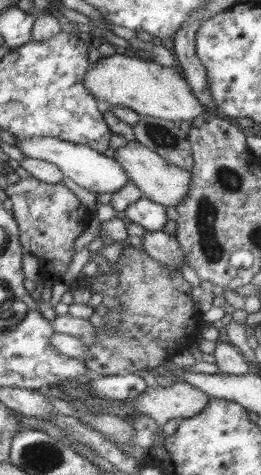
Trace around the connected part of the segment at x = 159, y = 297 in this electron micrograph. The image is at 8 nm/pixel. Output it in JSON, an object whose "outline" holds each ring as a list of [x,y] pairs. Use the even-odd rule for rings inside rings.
{"outline":[[[125,246],[118,260],[109,264],[113,271],[112,277],[107,277],[113,284],[110,293],[120,302],[122,309],[109,309],[106,315],[98,318],[96,322],[97,345],[91,345],[83,358],[86,366],[93,371],[93,375],[113,376],[127,372],[134,373],[137,370],[154,369],[162,366],[163,360],[171,359],[197,342],[201,326],[203,326],[202,314],[193,302],[191,284],[183,278],[180,271],[169,269],[151,258],[144,250],[138,250],[132,246]],[[109,327],[115,328],[114,335],[109,333]]]}

